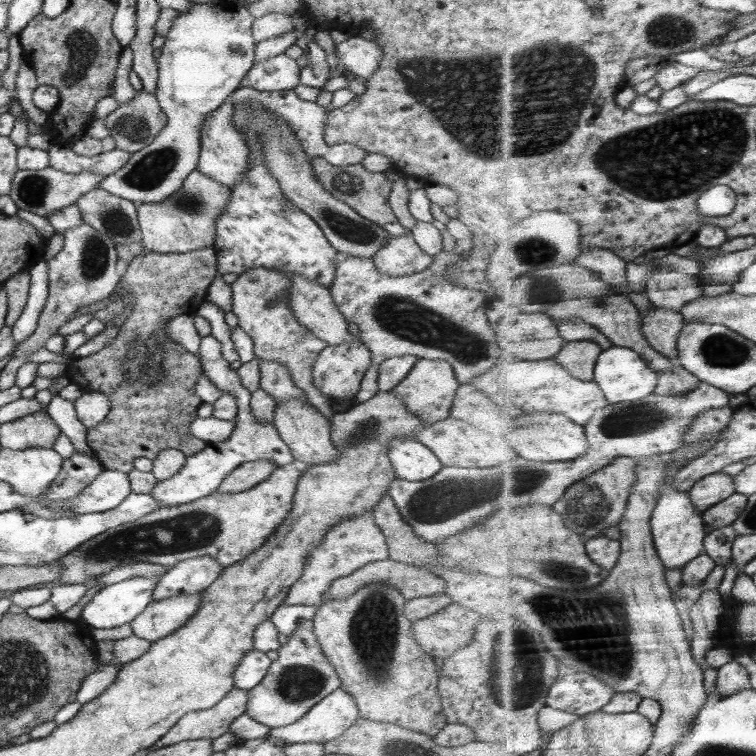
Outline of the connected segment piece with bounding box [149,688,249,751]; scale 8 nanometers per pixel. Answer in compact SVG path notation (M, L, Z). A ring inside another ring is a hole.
M232 688L216 706L184 713L184 716L149 749L156 750L183 740L218 738L229 731L229 726L235 718L246 712L248 700L246 690Z

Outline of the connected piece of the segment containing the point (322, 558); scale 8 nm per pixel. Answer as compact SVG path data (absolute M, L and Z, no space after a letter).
M372 511L362 516L345 516L343 520L332 525L326 536L323 536L319 548L309 554L302 576L289 588L283 603L318 606L326 602L327 592L333 580L348 576L348 573L362 568L365 564L388 559L388 549L386 537L374 522Z

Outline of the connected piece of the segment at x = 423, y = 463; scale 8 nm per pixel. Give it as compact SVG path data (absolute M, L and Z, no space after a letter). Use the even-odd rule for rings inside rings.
M395 438L388 453L397 478L412 482L432 478L442 467L439 458L415 438Z

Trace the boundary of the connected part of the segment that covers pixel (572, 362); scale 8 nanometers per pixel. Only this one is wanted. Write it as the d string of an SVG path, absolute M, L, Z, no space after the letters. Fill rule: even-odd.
M569 341L555 359L571 371L572 376L594 381L595 370L603 351L603 346L594 341Z

